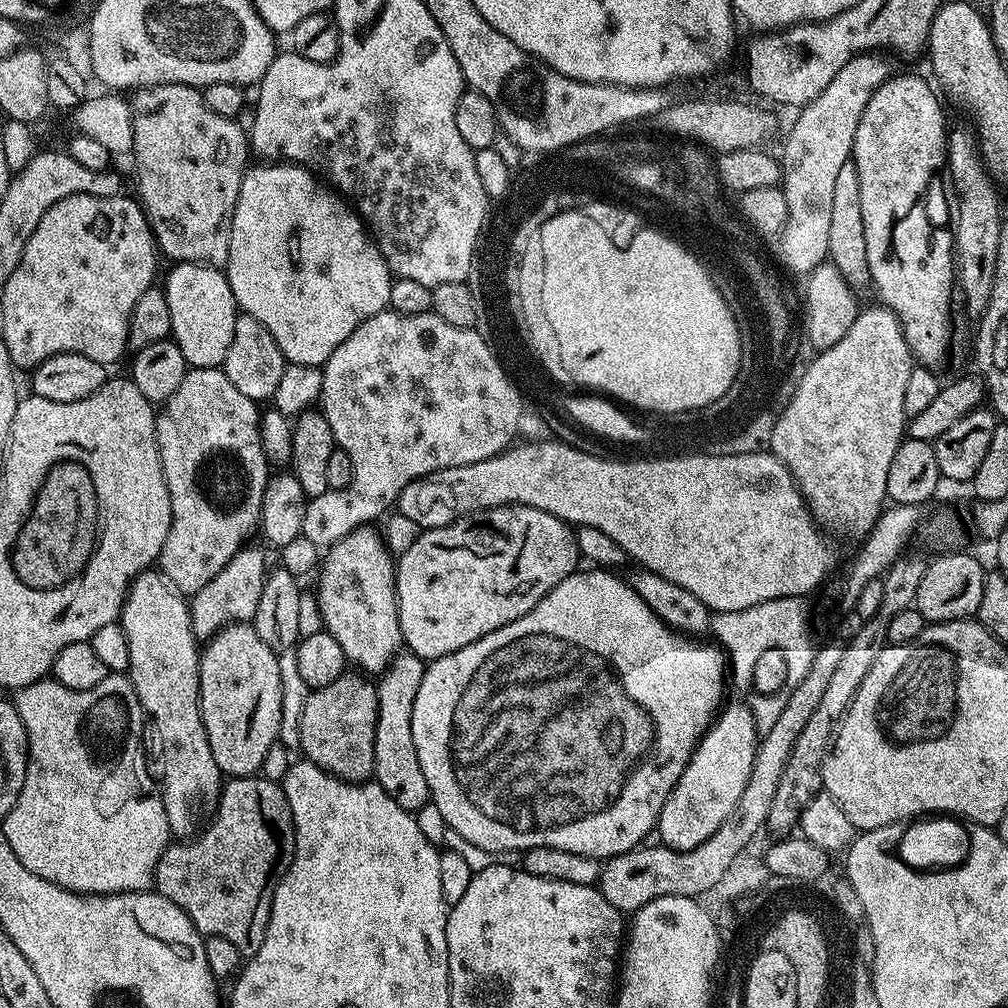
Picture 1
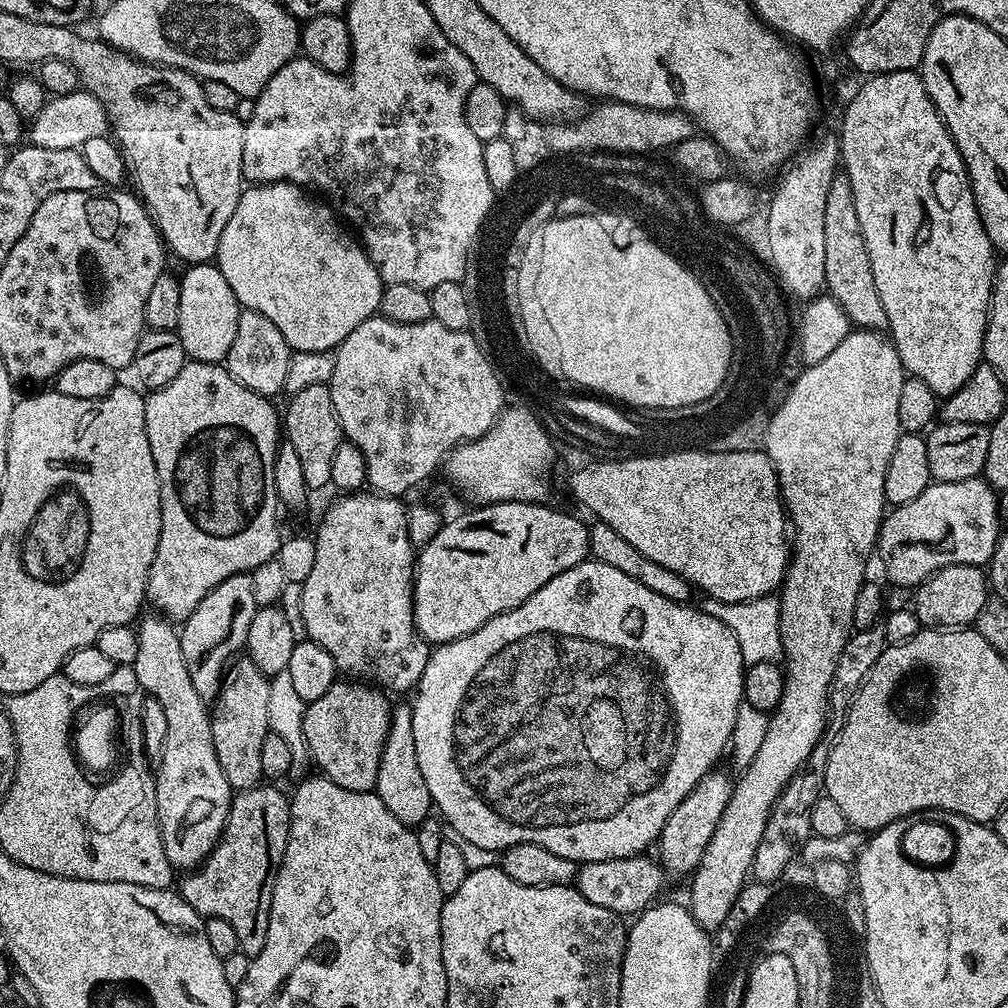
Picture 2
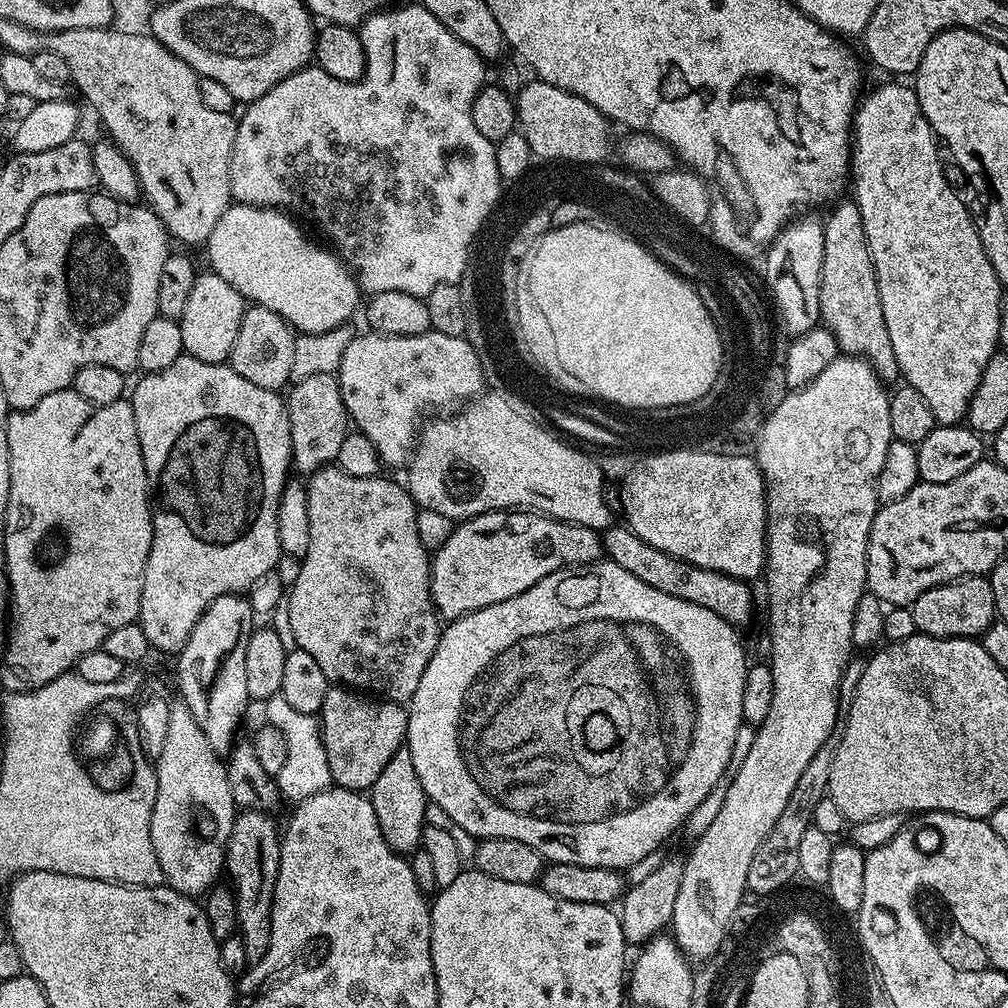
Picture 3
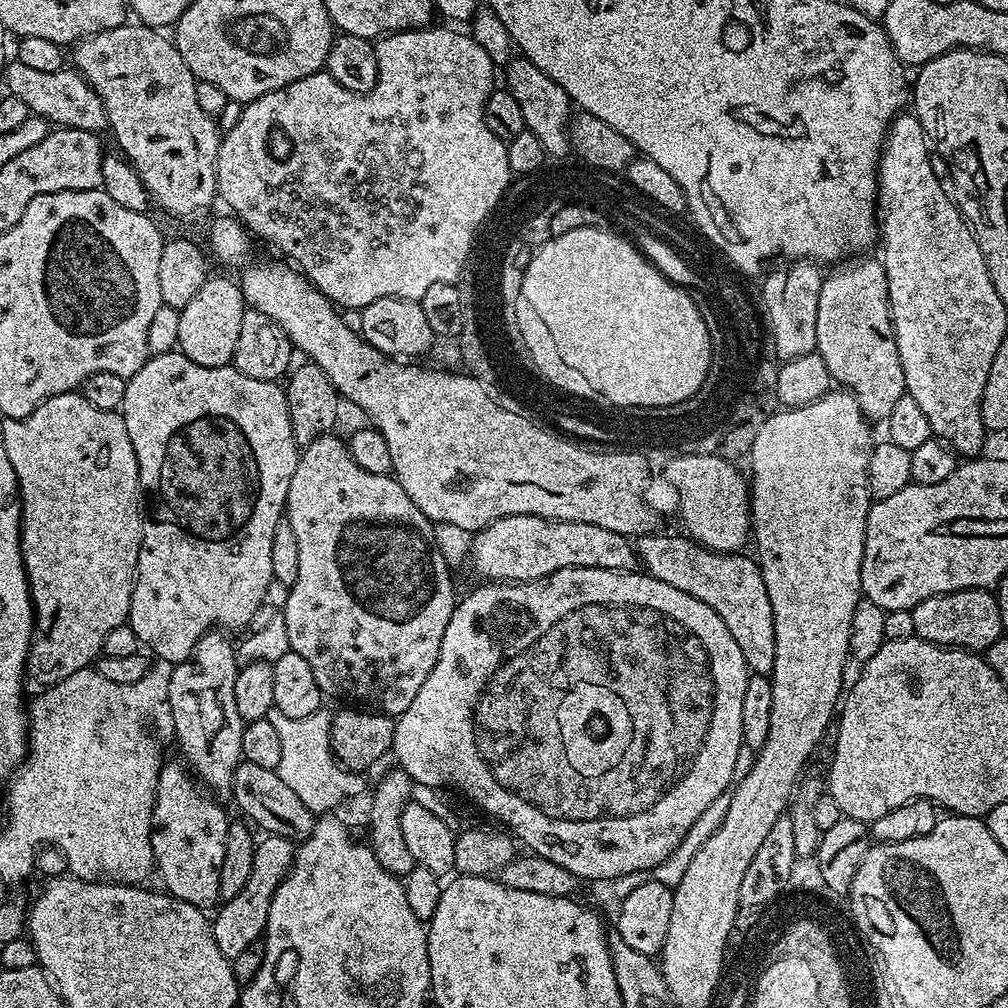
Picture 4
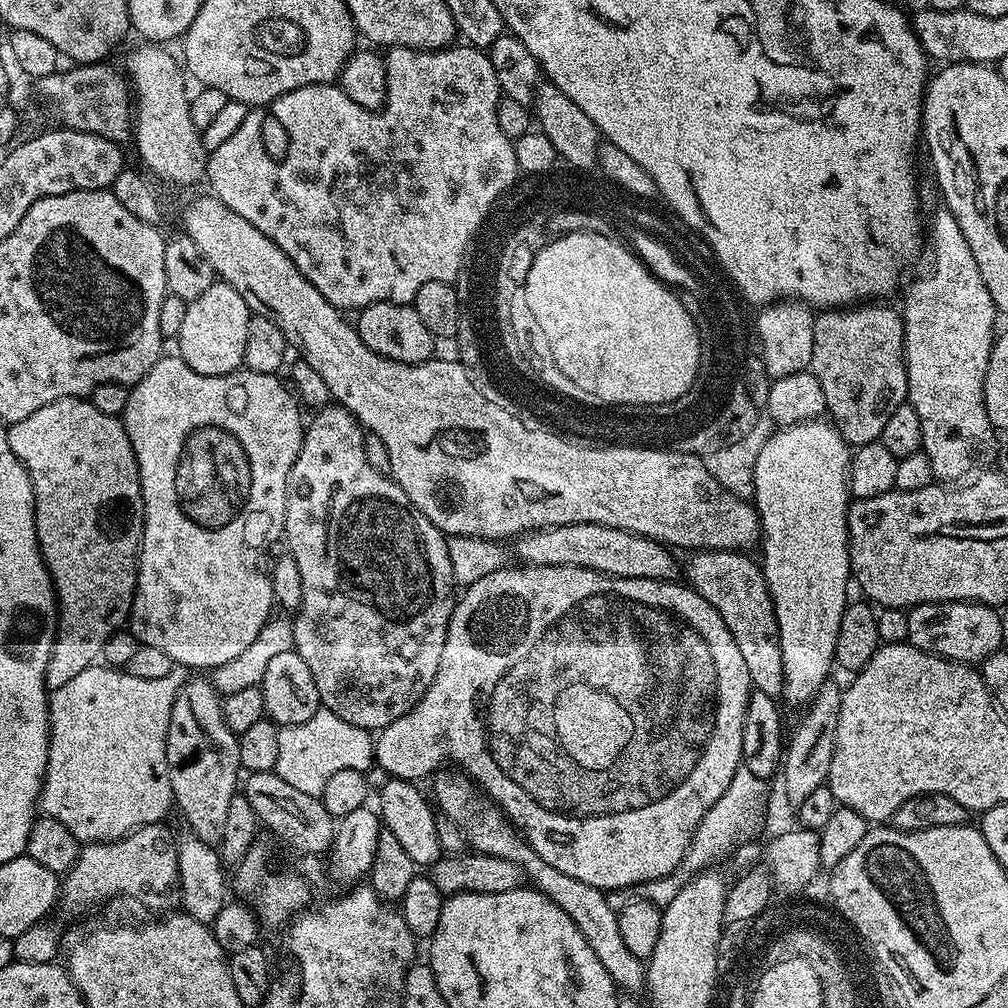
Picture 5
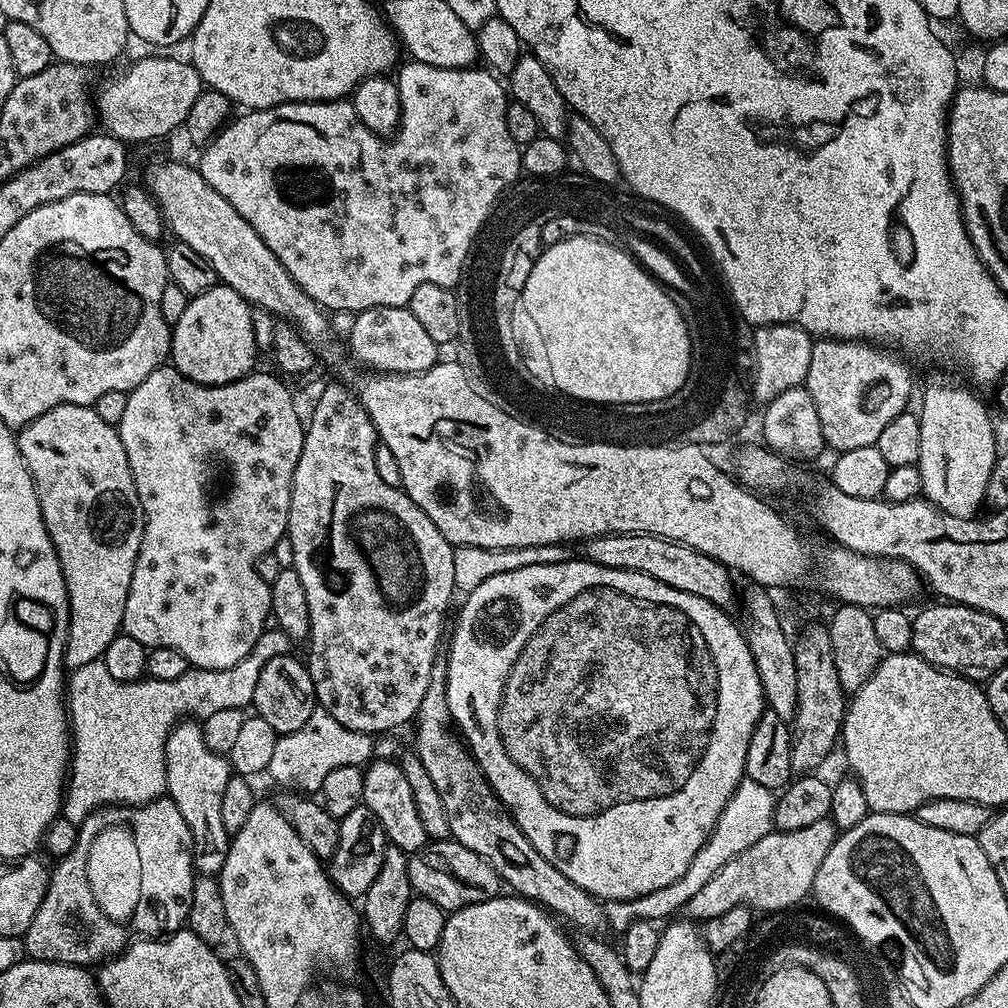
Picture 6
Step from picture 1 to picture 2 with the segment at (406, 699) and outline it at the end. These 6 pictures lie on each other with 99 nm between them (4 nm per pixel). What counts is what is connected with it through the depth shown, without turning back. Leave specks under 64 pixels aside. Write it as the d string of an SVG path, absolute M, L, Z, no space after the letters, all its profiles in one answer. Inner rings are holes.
M397 703L393 707L386 742L382 746L382 762L378 762L378 782L374 791L378 798L382 798L382 806L386 806L386 810L390 810L390 814L394 814L394 818L403 824L418 825L429 819L433 811L432 795L430 790L426 790L426 778L422 778L422 770L418 770L411 703Z

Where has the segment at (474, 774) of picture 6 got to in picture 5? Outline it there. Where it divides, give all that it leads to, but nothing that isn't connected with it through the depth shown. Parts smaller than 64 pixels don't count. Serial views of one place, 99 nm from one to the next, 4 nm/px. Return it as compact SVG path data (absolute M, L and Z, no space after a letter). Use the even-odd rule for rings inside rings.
M441 770L431 777L432 796L439 815L450 818L458 830L462 830L467 847L494 858L506 858L506 862L514 862L527 883L535 888L554 906L562 906L578 930L582 930L582 938L590 942L590 950L594 950L598 962L606 966L606 974L610 974L617 989L624 994L640 994L646 988L645 961L634 958L634 953L626 947L622 933L618 930L618 913L610 910L608 892L603 888L590 886L590 882L578 882L578 878L570 878L570 874L562 874L550 862L546 862L528 845L528 841L518 831L508 815L493 802L491 796L469 776L459 770Z

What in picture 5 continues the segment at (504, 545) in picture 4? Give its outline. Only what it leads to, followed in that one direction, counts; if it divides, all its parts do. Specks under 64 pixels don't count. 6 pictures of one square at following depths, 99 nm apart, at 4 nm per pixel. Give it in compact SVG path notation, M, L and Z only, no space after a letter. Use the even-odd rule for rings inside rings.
M567 524L553 528L538 528L535 532L525 532L515 541L516 556L521 565L574 566L601 572L614 578L646 578L647 580L675 581L682 568L676 564L677 553L669 545L642 534L618 530L601 524Z

